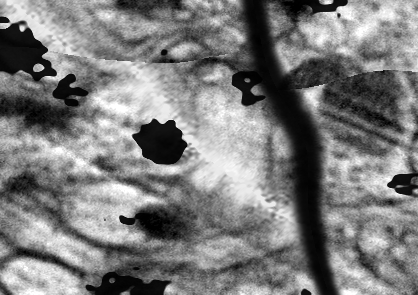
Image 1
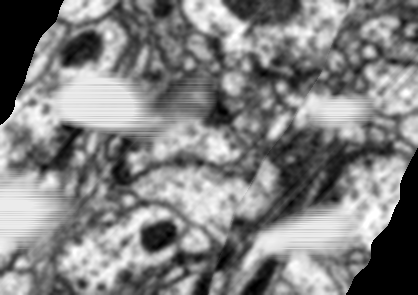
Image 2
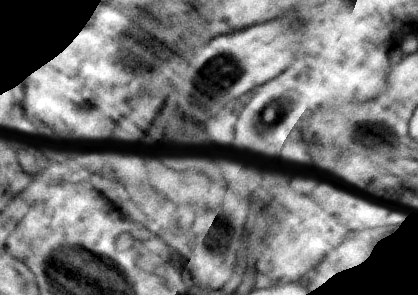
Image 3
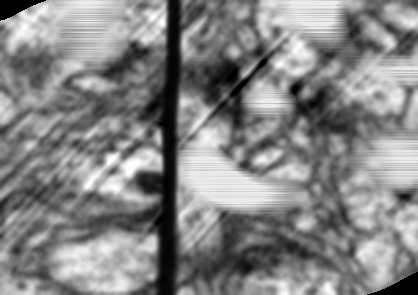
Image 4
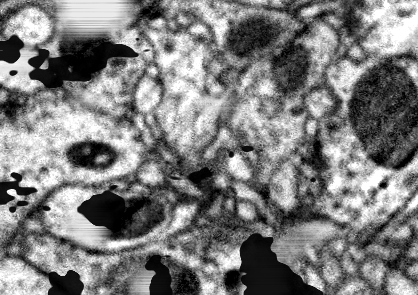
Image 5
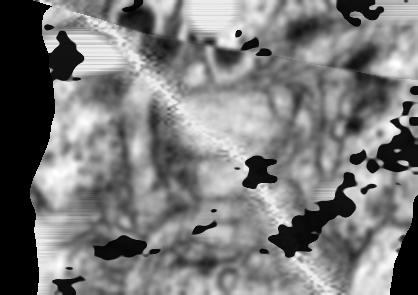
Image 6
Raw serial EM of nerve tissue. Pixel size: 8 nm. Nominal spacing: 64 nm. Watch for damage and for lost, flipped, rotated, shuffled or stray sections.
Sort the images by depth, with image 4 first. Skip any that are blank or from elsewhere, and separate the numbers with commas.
4, 2, 1, 6, 3, 5

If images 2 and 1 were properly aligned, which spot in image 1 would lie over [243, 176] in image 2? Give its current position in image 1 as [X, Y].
[272, 172]

